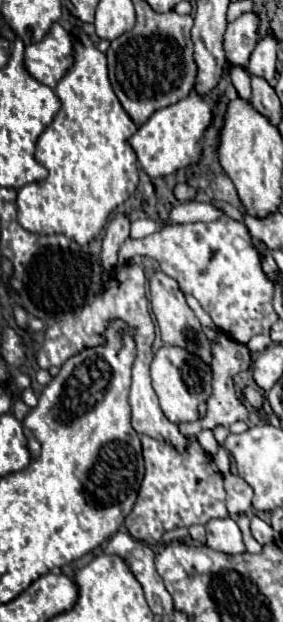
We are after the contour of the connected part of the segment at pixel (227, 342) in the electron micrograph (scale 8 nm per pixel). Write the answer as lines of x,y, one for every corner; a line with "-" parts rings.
217,333
217,339
209,341
209,347
211,347
211,369
213,369
213,395
207,401
205,417
197,417
191,423
177,425
183,437
193,437
193,435
199,435
203,429
215,429
219,425
231,427
235,421
245,421
249,417
247,407
243,407
243,403
239,401
237,393
235,393
235,387
233,387
233,377
251,365
251,355
249,355
247,347
243,343
229,339
225,333

